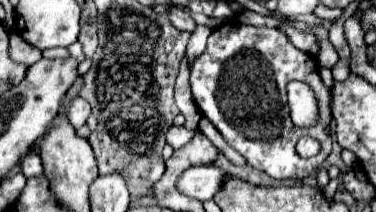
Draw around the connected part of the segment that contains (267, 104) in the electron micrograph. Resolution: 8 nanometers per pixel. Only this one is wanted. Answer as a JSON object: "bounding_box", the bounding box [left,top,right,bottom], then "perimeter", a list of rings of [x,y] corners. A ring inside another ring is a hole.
{"bounding_box":[190,20,332,178],"perimeter":[[[226,20],[220,28],[214,28],[208,36],[206,52],[194,58],[190,66],[190,90],[202,116],[218,128],[224,140],[238,150],[250,166],[272,178],[304,178],[310,172],[316,172],[332,150],[332,138],[324,132],[332,118],[331,95],[318,74],[318,62],[312,54],[298,50],[278,28],[248,26],[236,20]],[[240,54],[244,54],[244,62],[236,66]],[[293,79],[308,82],[318,100],[320,118],[318,124],[308,130],[296,128],[290,120],[286,84]],[[306,134],[322,144],[320,154],[312,158],[300,158],[294,148],[298,138]]]}

